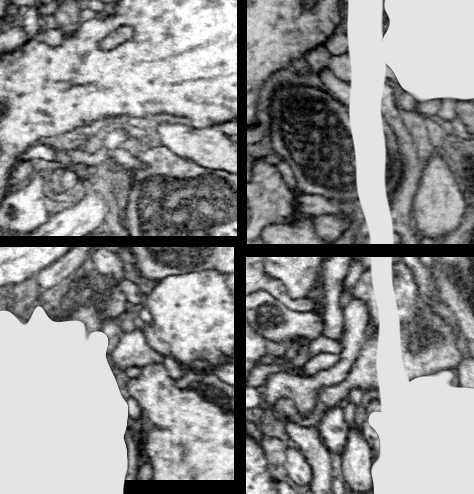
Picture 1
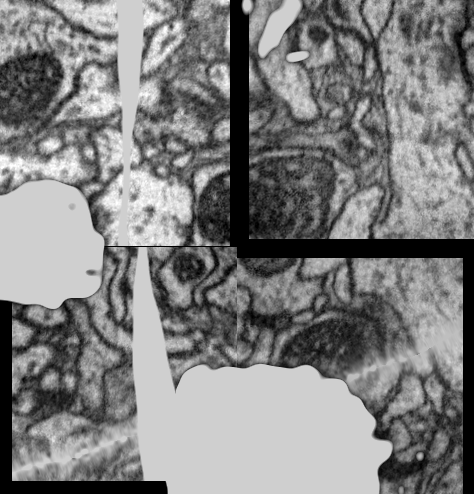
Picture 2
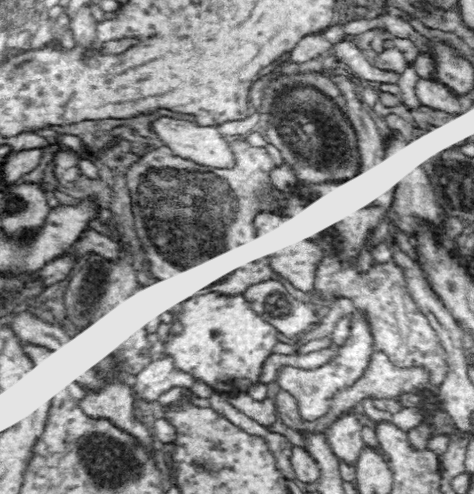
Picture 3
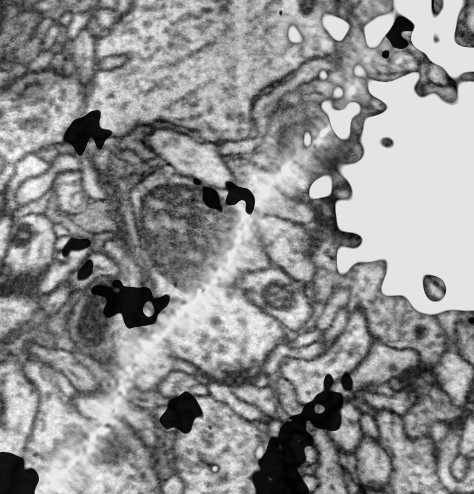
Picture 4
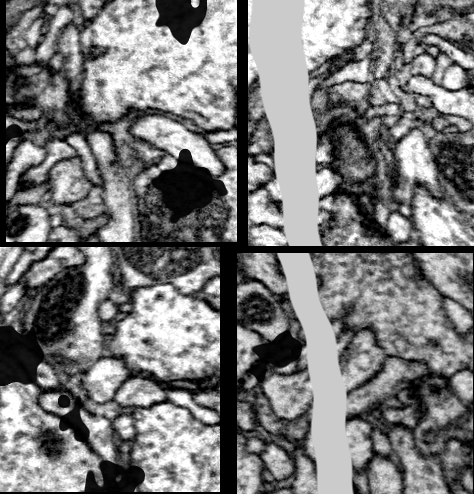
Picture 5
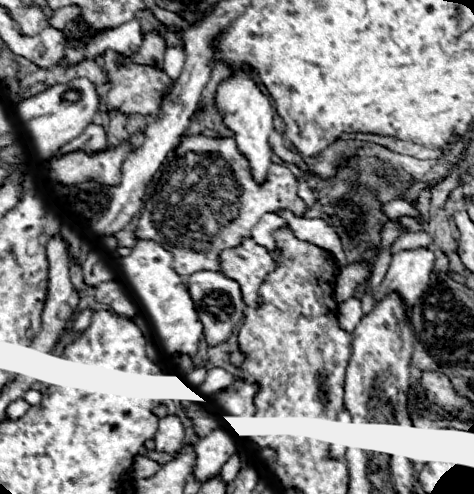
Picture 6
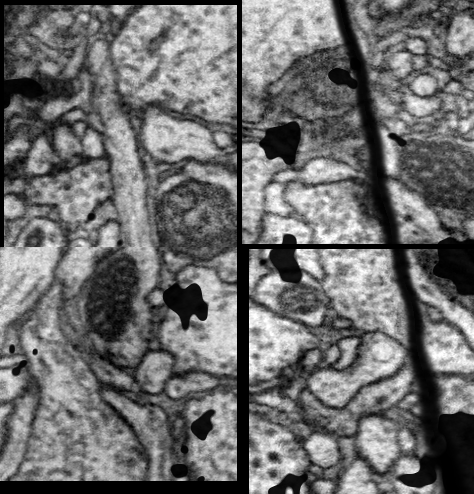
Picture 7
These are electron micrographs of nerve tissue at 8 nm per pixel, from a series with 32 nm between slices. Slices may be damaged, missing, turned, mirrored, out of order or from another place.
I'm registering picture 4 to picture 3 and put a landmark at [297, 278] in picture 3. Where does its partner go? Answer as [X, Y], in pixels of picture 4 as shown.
[299, 267]

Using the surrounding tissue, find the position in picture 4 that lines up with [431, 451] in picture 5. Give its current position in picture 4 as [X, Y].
[418, 439]

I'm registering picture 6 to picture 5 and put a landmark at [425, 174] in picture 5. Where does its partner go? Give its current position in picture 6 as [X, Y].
[407, 299]

